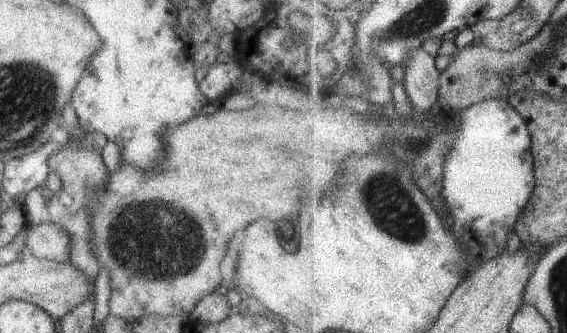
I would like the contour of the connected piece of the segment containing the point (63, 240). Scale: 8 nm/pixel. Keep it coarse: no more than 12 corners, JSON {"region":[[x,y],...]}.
{"region":[[54,222],[29,226],[25,239],[37,258],[69,261],[71,239]]}

